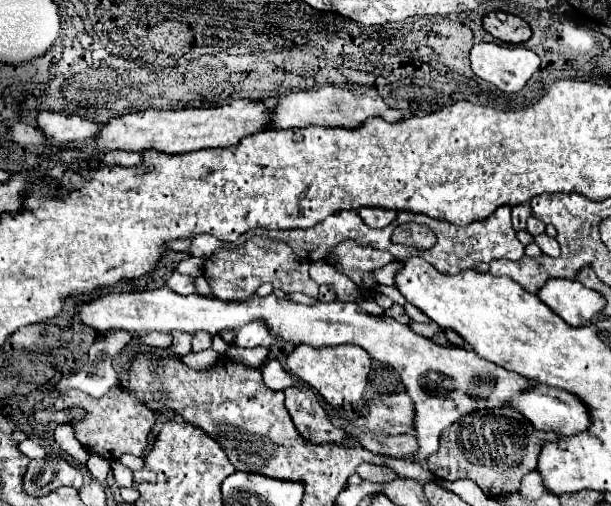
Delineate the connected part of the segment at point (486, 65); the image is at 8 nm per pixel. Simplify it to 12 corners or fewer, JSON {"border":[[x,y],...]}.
{"border":[[483,42],[471,68],[503,92],[519,92],[539,68],[523,46]]}

